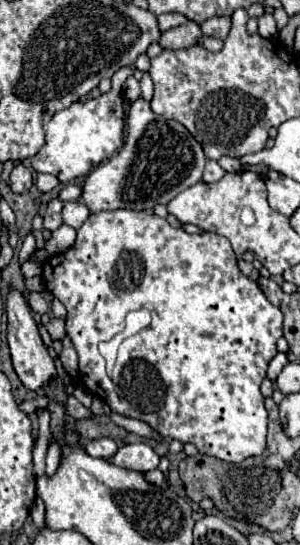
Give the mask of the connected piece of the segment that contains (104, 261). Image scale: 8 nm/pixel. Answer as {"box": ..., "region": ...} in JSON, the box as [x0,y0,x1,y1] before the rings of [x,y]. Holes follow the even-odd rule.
{"box":[43,210,283,462],"region":[[[115,210],[115,212],[99,212],[99,214],[91,214],[85,224],[77,230],[77,242],[63,254],[63,256],[51,256],[43,262],[43,280],[45,280],[45,288],[63,302],[63,306],[67,308],[67,318],[65,318],[65,330],[67,336],[71,338],[77,354],[79,354],[79,378],[83,382],[83,386],[93,394],[99,396],[101,400],[105,400],[113,412],[125,416],[125,418],[137,418],[147,422],[149,426],[153,426],[163,438],[175,438],[181,442],[191,442],[199,448],[201,454],[209,454],[215,458],[221,458],[225,462],[243,462],[249,456],[261,456],[265,452],[265,438],[267,438],[267,410],[263,404],[263,394],[259,390],[261,380],[265,378],[267,372],[267,364],[269,360],[277,354],[277,340],[283,336],[283,314],[277,306],[273,306],[267,296],[261,292],[259,284],[249,280],[247,276],[241,274],[241,270],[237,268],[237,256],[229,244],[229,240],[225,236],[213,234],[213,232],[205,232],[205,234],[187,234],[185,230],[177,230],[173,226],[169,226],[167,220],[155,216],[155,214],[147,214],[147,212],[137,212],[137,210]],[[145,310],[151,320],[149,324],[139,332],[139,334],[131,334],[129,340],[121,343],[119,347],[119,358],[115,362],[115,368],[111,372],[111,378],[105,372],[105,360],[103,354],[99,350],[99,342],[109,342],[113,340],[117,334],[121,334],[127,328],[127,316],[133,312]]]}

